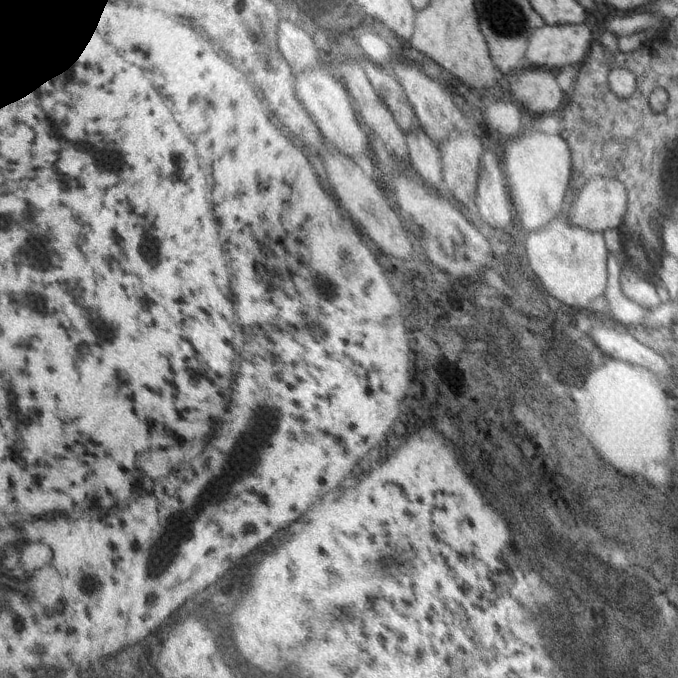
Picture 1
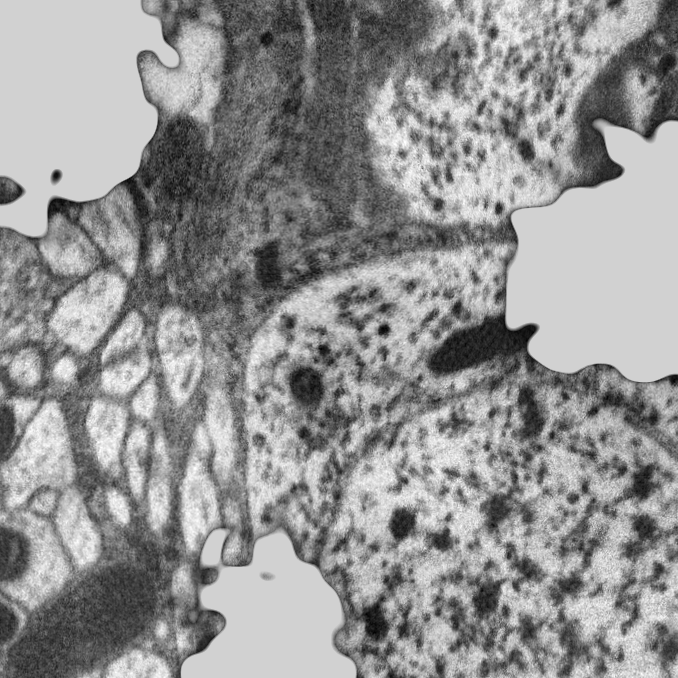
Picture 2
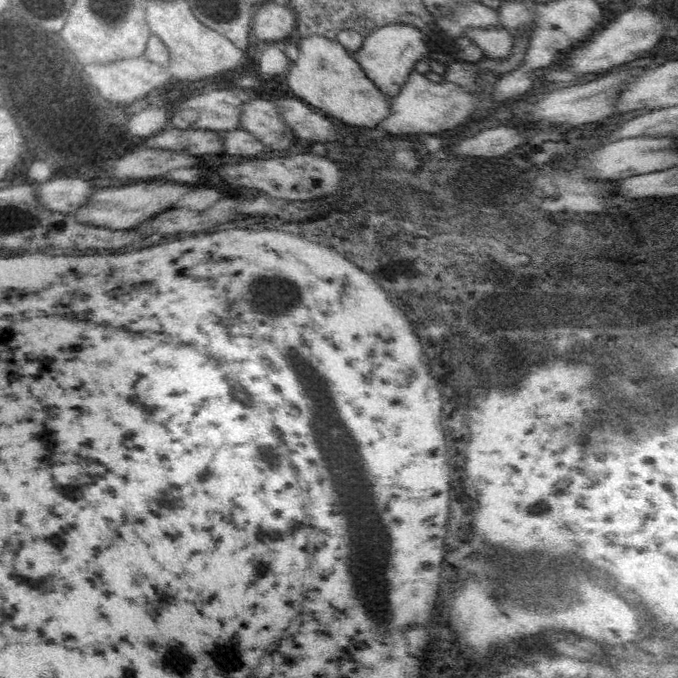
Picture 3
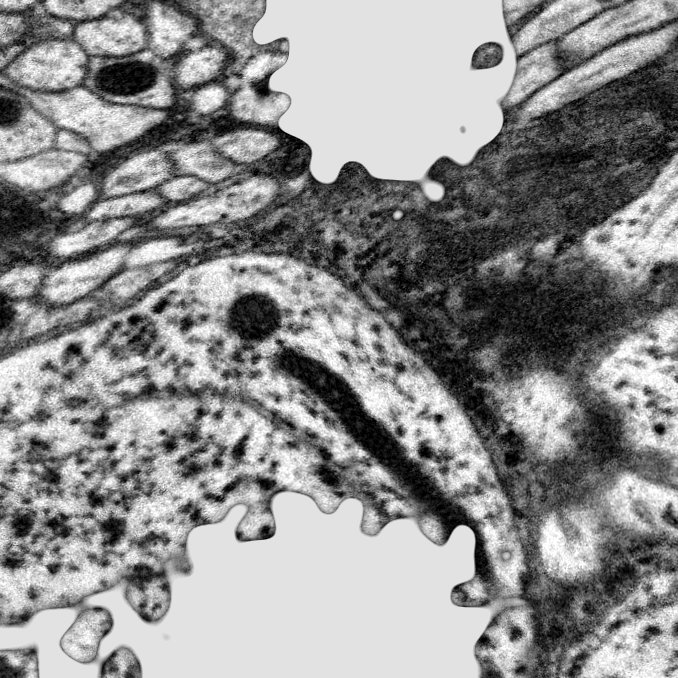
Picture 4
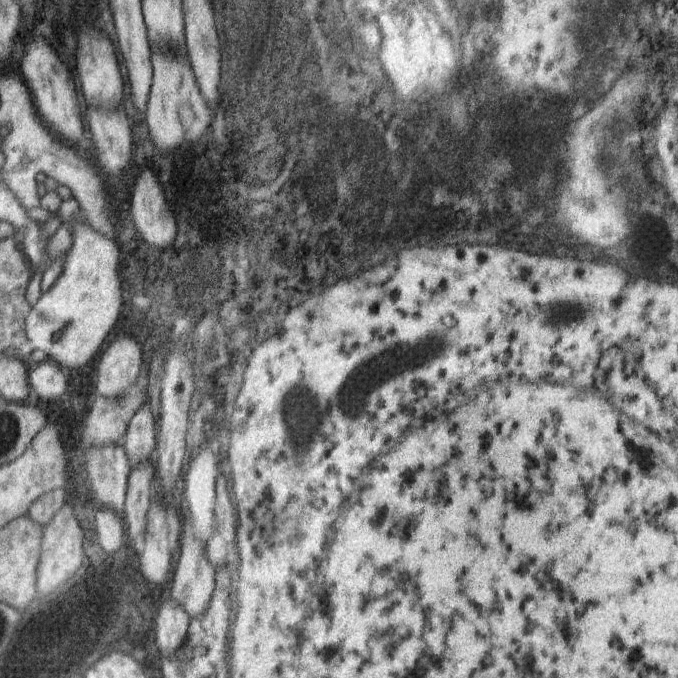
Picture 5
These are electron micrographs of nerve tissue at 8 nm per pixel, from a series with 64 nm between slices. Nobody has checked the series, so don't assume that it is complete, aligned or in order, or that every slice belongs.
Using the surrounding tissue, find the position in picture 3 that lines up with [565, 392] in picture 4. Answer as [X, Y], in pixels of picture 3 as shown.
[549, 482]

